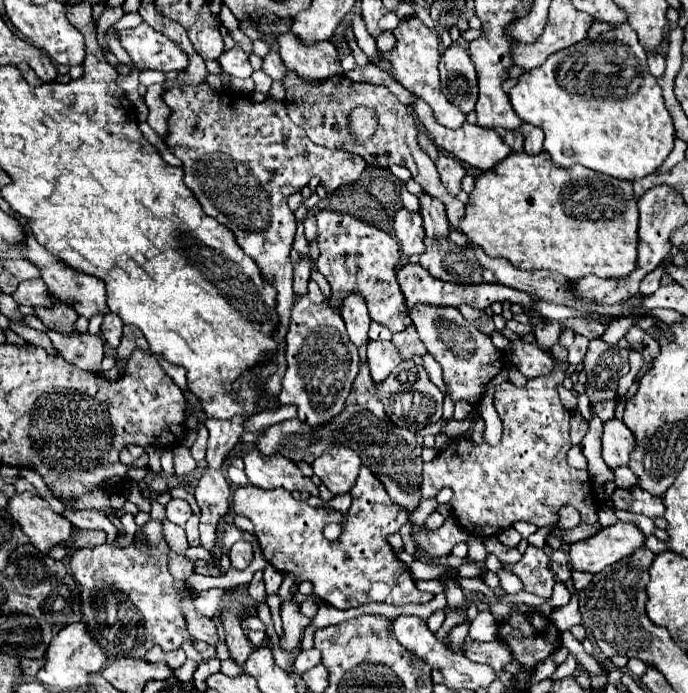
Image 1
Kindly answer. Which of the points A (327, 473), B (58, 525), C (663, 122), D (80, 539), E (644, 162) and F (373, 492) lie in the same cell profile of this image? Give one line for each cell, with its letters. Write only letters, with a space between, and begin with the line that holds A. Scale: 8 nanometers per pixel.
A
B
C E
D
F

